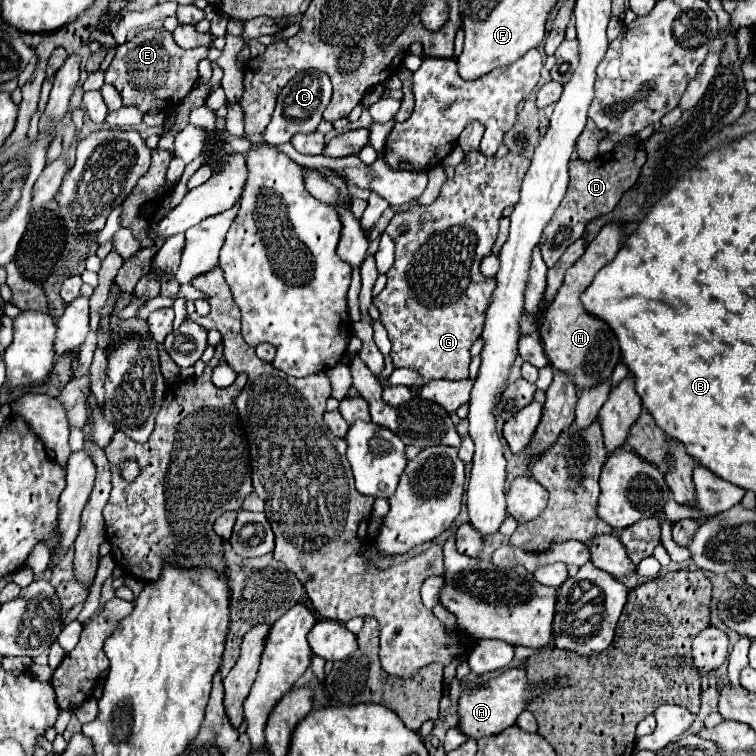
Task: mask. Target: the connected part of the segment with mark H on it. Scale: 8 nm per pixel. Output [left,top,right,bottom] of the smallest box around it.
[540,222,626,388]

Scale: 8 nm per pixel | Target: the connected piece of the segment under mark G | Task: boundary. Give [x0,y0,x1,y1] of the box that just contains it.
[372,152,528,382]

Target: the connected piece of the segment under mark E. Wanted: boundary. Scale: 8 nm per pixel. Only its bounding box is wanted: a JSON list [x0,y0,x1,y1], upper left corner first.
[106,28,208,112]

